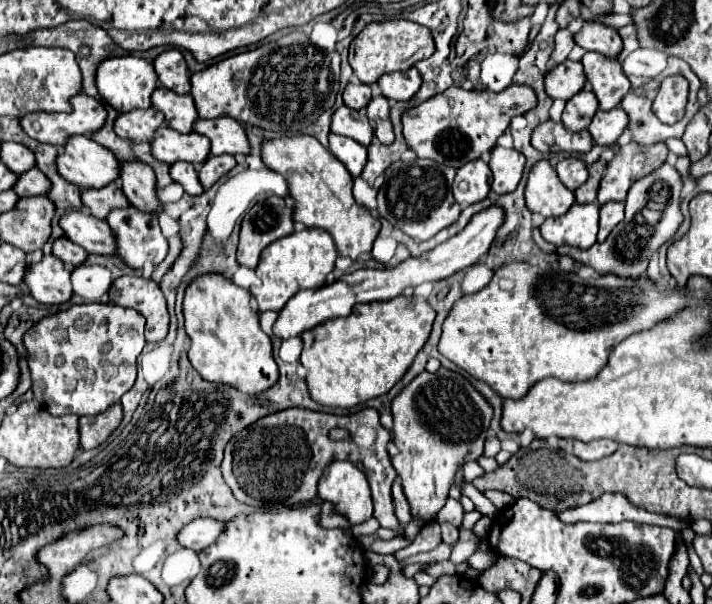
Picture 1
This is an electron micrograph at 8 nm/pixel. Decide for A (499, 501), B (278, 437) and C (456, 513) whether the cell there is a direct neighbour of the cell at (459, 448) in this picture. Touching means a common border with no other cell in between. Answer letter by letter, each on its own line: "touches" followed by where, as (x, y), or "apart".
A: apart
B: touches (394, 468)
C: touches (441, 508)

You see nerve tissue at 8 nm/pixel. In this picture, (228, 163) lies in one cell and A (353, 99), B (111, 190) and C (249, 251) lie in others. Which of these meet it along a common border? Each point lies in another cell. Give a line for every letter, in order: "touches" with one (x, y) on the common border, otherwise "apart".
A: apart
B: apart
C: apart

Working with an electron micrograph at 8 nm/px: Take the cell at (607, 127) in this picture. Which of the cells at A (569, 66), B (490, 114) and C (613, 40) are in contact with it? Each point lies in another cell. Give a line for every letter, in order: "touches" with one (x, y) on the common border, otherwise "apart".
A: apart
B: apart
C: apart

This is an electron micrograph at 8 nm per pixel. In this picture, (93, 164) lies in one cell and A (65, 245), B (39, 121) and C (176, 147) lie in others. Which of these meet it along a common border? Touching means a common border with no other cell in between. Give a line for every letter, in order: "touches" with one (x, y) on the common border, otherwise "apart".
A: apart
B: touches (73, 136)
C: apart

